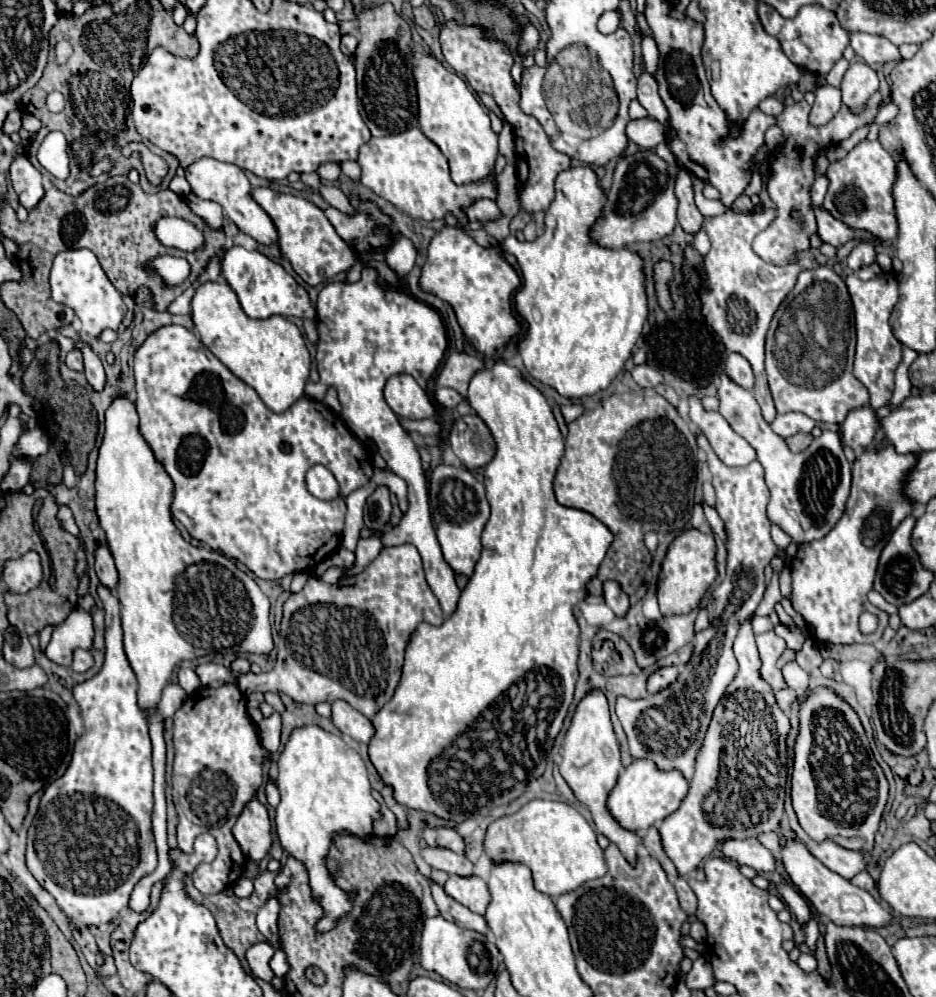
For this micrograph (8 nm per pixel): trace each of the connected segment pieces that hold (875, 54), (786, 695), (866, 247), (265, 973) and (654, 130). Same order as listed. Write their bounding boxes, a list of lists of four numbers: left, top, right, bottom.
[[851,33,901,65],[777,689,797,713],[847,243,877,271],[245,941,275,981],[627,117,667,149]]

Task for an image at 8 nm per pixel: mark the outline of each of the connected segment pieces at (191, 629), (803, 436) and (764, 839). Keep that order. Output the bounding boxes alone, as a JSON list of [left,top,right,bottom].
[[95,393,273,711],[785,433,813,453],[757,833,779,855]]

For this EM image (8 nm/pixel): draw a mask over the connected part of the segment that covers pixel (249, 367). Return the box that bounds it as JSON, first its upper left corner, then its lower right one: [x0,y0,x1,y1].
[191,283,311,413]

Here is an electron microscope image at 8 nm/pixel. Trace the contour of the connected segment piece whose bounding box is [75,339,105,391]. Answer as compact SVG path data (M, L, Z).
M83 339L75 341L75 349L79 349L81 355L83 355L83 363L85 363L85 371L83 373L85 373L87 381L89 381L89 385L93 389L97 389L97 391L103 389L105 387L105 371L103 371L103 365L101 365L97 353Z

